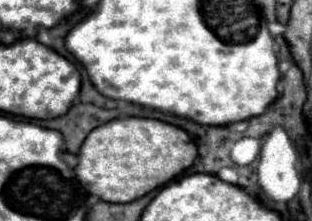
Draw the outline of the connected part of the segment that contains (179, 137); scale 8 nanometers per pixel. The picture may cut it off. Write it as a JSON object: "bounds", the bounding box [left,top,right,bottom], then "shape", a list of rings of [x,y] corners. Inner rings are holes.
{"bounds":[74,116,196,204],"shape":[[[128,116],[100,124],[86,136],[80,146],[74,172],[90,196],[98,196],[112,204],[124,204],[164,186],[174,176],[190,168],[196,156],[196,144],[182,128],[160,120]]]}

